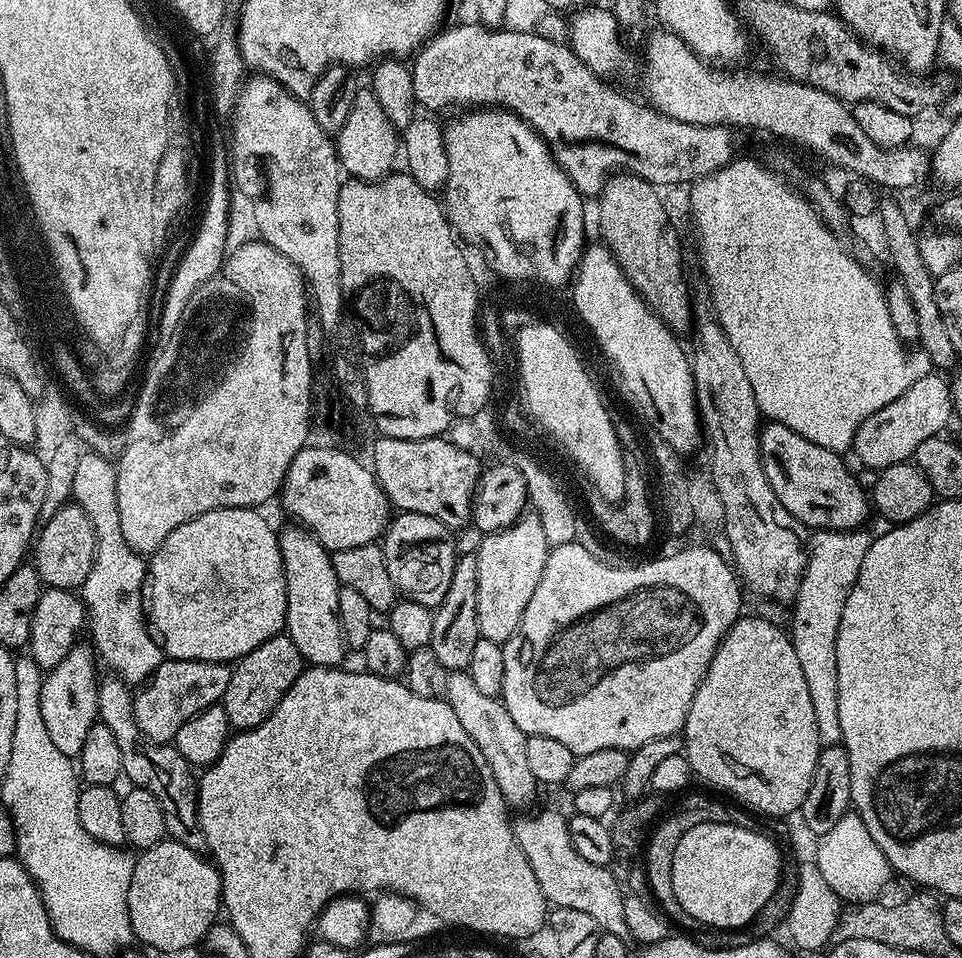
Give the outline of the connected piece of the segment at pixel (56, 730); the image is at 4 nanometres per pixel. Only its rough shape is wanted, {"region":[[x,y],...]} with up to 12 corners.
{"region":[[93,645],[47,669],[40,701],[62,754],[79,757],[98,722]]}

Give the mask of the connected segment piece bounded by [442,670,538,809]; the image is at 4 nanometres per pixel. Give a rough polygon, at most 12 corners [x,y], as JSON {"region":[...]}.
{"region":[[466,670],[442,696],[482,750],[504,803],[530,803],[538,785],[528,737],[503,699],[482,694]]}

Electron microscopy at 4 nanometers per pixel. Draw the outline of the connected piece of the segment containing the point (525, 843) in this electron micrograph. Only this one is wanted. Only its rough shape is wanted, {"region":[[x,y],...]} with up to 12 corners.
{"region":[[556,810],[513,832],[549,903],[629,941],[611,869],[578,855]]}

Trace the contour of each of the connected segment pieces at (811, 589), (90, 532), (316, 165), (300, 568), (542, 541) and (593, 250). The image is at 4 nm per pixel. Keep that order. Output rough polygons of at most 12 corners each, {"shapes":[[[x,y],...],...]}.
{"shapes":[[[816,530],[790,639],[821,745],[841,743],[838,626],[874,539]],[[64,504],[34,540],[49,588],[79,589],[96,557],[96,531]],[[252,74],[230,176],[259,239],[304,275],[325,333],[346,312],[340,159],[301,97]],[[280,528],[286,634],[317,668],[343,665],[332,552]],[[525,515],[475,549],[478,626],[513,636],[550,546]],[[611,249],[574,295],[629,394],[677,454],[702,444],[689,353]]]}

